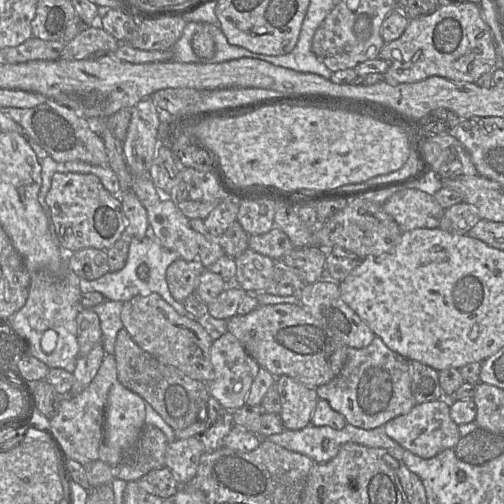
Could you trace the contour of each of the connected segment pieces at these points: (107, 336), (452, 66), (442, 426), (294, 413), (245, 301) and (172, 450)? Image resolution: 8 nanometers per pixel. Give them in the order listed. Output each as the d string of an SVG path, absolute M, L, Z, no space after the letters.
M105 300L92 309L98 315L103 334L102 346L105 354L113 354L118 332L124 328L121 311L124 302Z
M473 2L438 6L430 15L410 19L403 34L383 46L378 59L384 60L388 65L383 80L391 86L418 82L431 76L440 76L451 81L476 82L482 74L497 69L496 43L492 30L483 19L480 5Z
M447 398L416 404L409 413L391 419L383 427L392 440L423 459L432 458L446 449L454 449L461 438L458 425L451 419Z
M288 376L276 377L281 412L286 430L301 430L311 424L319 397L316 388L306 386Z
M228 285L212 303L208 304L208 313L216 319L227 320L248 314L258 306L260 304L254 295L237 285Z
M197 437L176 439L168 443L165 466L176 476L180 487L188 484L195 477L204 452L204 446Z

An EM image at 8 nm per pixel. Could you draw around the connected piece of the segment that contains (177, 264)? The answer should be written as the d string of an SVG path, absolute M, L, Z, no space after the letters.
M182 258L172 262L166 270L166 282L172 297L183 302L195 292L200 275L206 270L201 262Z

